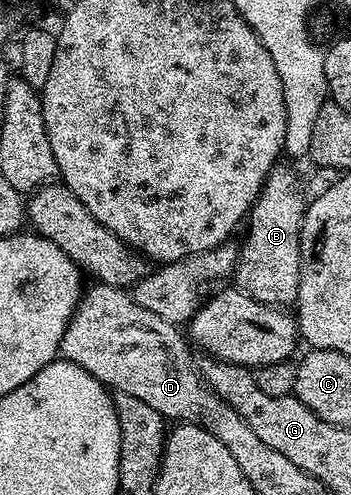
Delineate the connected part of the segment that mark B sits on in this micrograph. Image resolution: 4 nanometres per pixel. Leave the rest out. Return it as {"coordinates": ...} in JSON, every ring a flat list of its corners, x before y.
{"coordinates":[[283,163,276,164,263,184,263,190,255,201,245,221,247,234,243,237,243,245,238,246,239,259,235,262,233,281,243,293,248,293,257,303,265,303,276,307,291,307,299,300,301,287,301,227,305,212,305,197,299,190,299,177]]}

